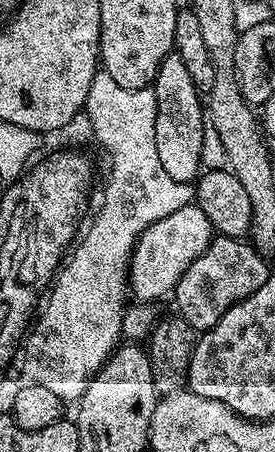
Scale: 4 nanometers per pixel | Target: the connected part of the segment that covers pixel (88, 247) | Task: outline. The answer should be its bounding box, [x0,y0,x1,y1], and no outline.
[20,71,195,403]

